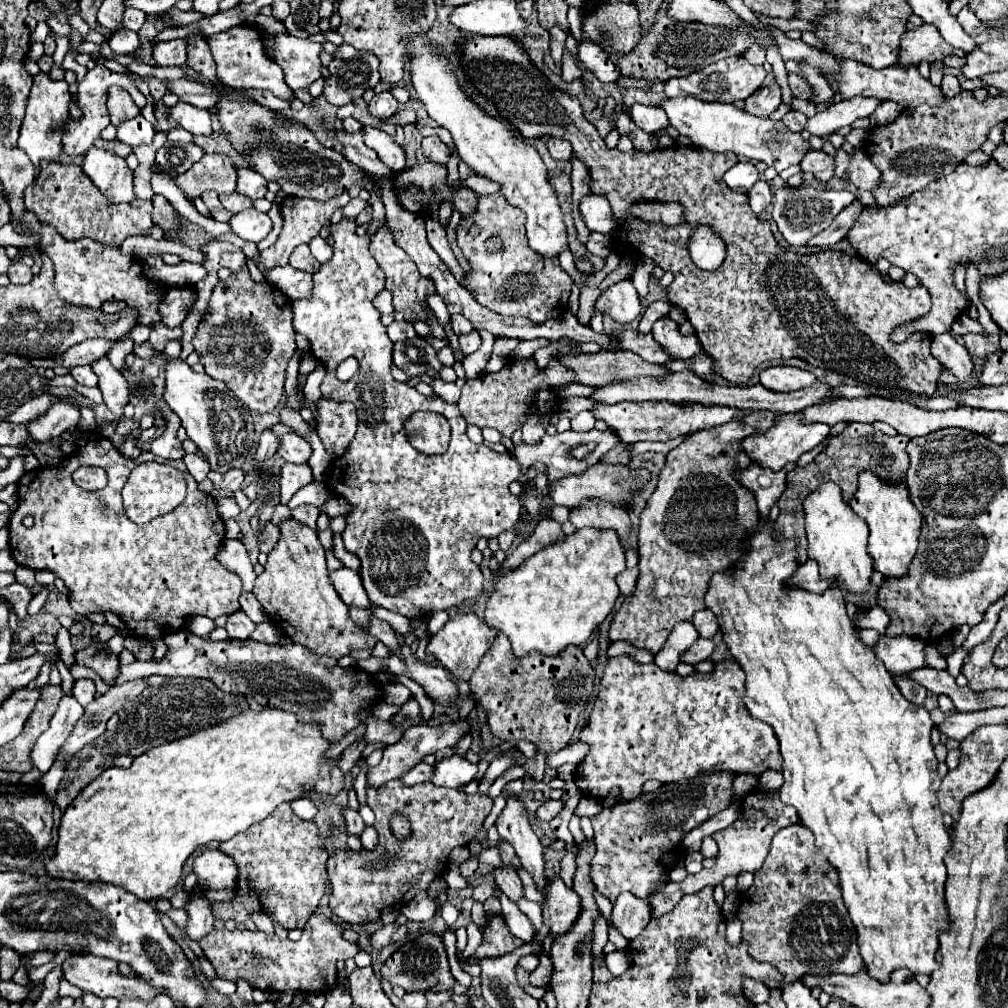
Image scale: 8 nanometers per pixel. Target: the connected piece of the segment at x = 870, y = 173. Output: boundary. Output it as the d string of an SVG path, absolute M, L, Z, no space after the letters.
M855 148L855 154L851 156L851 168L847 172L845 182L869 192L875 190L881 182L879 168L869 160L869 156L861 148Z

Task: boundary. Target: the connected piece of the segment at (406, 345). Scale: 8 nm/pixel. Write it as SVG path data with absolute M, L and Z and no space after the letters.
M419 336L397 342L393 346L393 362L411 378L423 376L429 368L433 368L435 372L441 370L437 352L431 348L431 344L425 338L419 338Z

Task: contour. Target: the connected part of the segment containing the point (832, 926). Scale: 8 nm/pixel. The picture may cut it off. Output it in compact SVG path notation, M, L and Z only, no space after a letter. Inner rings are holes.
M803 824L783 828L775 834L769 856L765 858L761 870L755 872L753 886L753 894L741 894L741 908L737 914L743 922L743 940L749 942L749 954L761 962L773 964L785 976L785 982L795 982L807 972L819 976L833 972L855 974L863 966L863 958L857 950L855 928L839 894L835 868L827 866L823 852L813 842L811 830L807 832Z

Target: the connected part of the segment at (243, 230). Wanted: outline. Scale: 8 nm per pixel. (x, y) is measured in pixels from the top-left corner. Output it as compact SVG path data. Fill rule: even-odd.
M247 208L239 214L235 214L229 220L229 226L239 238L251 240L251 242L261 242L271 232L271 218L263 212L257 212L255 208Z

